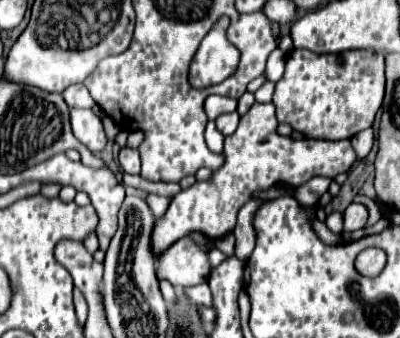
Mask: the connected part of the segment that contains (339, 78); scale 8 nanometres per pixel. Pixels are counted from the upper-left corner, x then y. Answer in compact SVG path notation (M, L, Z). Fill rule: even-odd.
M292 49L286 59L286 73L276 83L274 107L280 123L288 123L294 131L310 139L350 139L352 135L372 127L376 111L384 97L384 57L376 51L344 51L344 53L312 53L308 49Z

